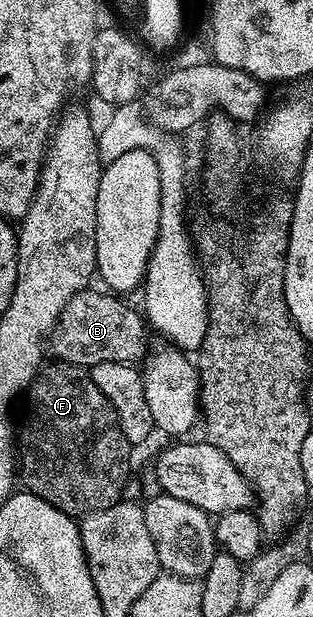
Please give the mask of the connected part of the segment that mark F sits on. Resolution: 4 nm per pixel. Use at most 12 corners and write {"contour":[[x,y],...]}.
{"contour":[[89,369],[38,371],[21,485],[71,516],[123,501],[132,444]]}

